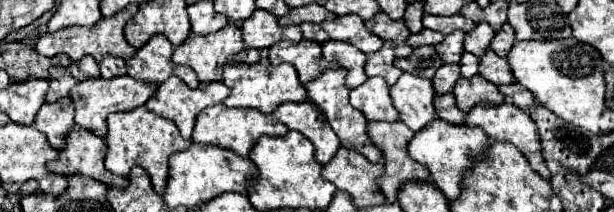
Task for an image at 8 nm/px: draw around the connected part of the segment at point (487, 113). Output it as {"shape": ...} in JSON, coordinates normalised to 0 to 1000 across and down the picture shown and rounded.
{"shape":[[[819,481],[819,491],[777,491],[777,500],[770,500],[770,519],[761,528],[757,575],[764,594],[787,604],[790,632],[796,651],[803,651],[803,660],[826,660],[826,670],[832,670],[858,745],[862,783],[878,830],[884,830],[888,849],[897,840],[897,821],[894,821],[894,802],[888,783],[888,755],[881,745],[881,679],[875,670],[875,594],[868,594],[868,566],[862,557],[862,538],[855,519],[849,519],[849,509],[842,509],[839,491],[829,491],[829,481]]]}

